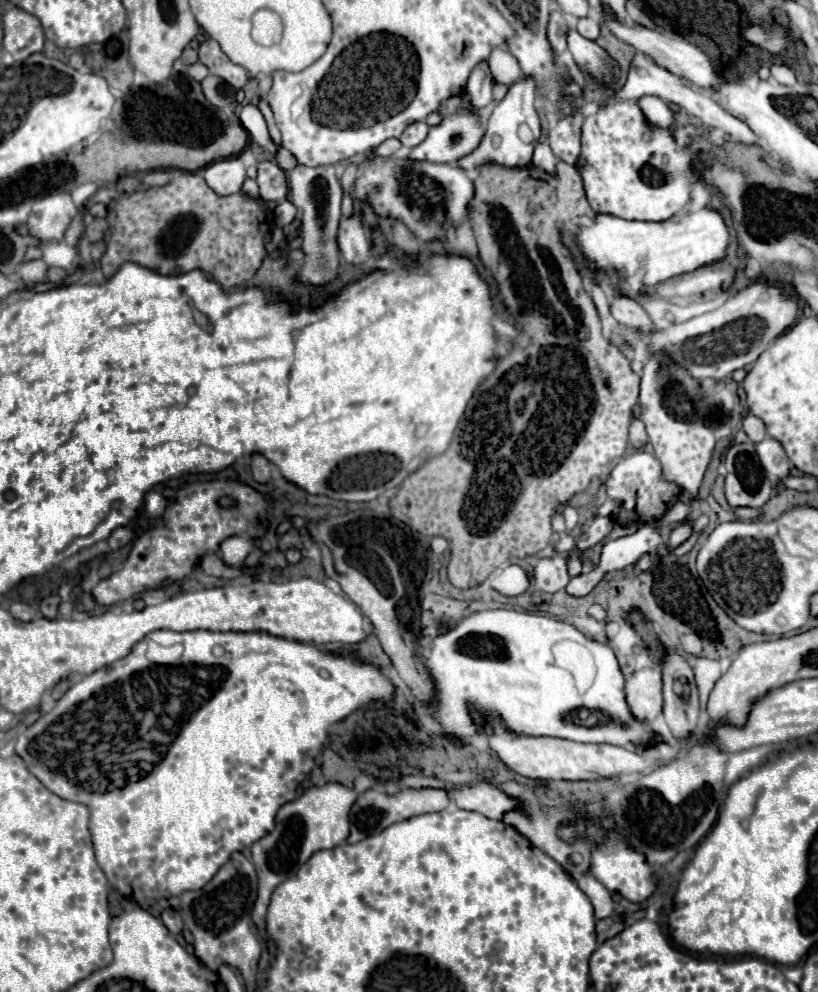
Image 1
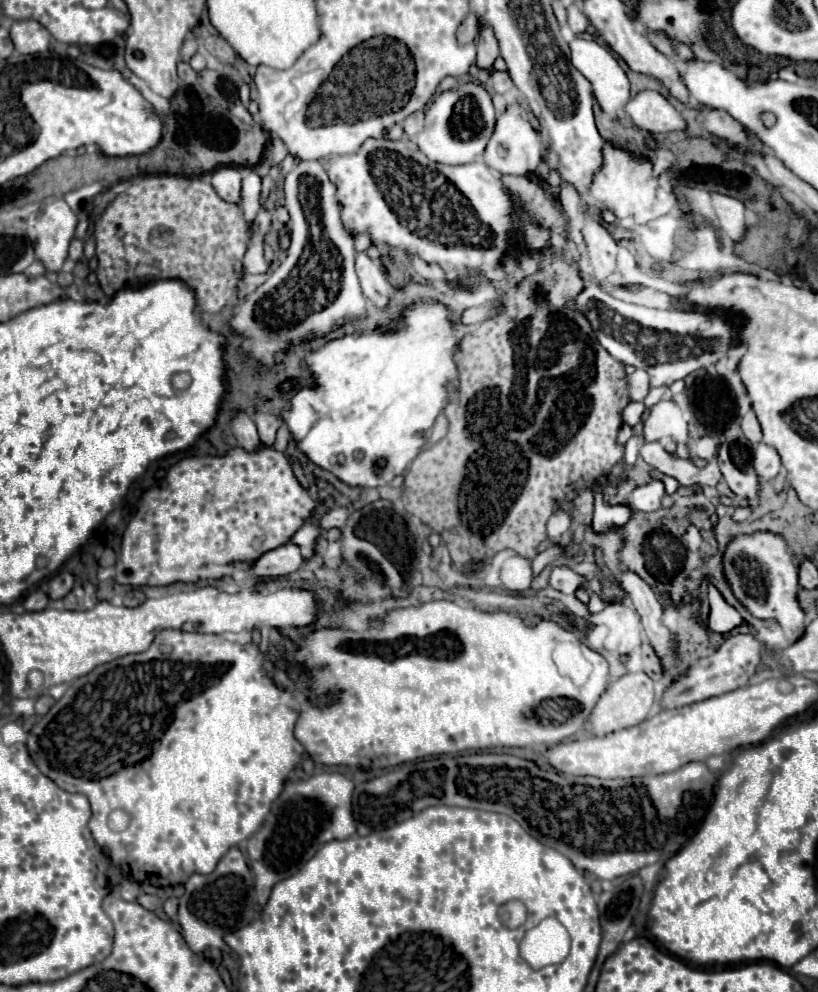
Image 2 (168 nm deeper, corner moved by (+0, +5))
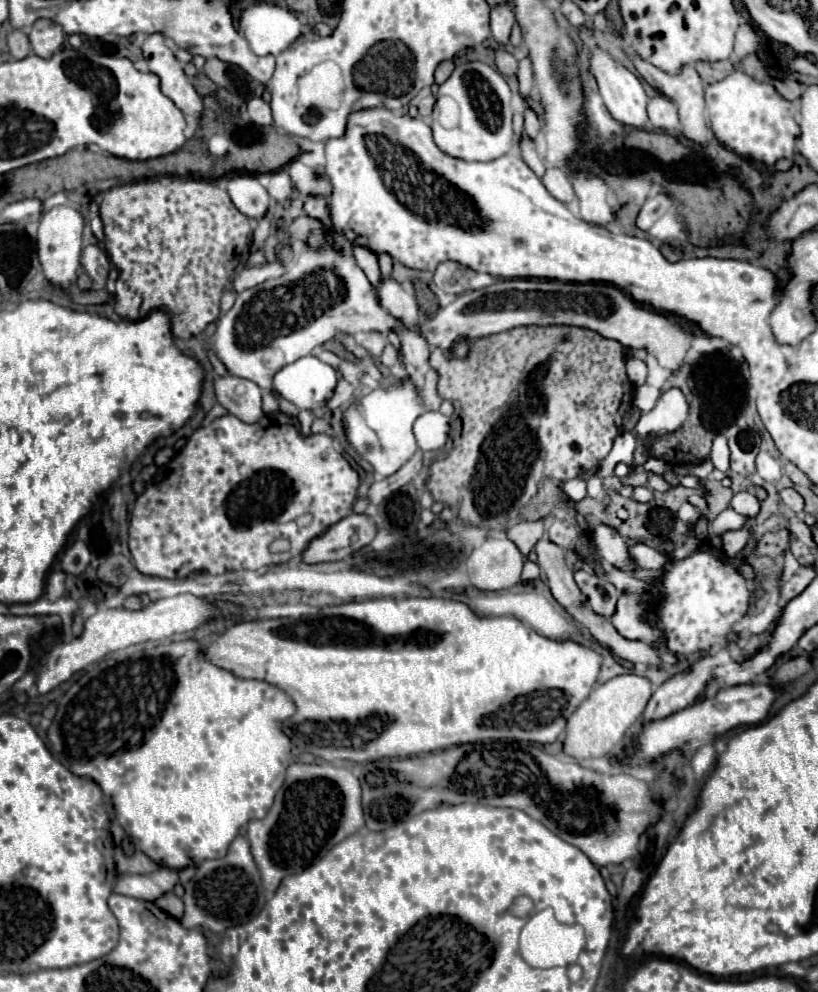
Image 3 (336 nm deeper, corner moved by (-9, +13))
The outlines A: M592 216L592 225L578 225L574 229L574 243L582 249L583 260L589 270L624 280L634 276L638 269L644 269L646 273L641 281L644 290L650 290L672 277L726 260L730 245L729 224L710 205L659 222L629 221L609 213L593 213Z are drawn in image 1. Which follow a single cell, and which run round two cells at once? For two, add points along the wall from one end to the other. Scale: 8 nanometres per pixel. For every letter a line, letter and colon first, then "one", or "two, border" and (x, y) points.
A: one

